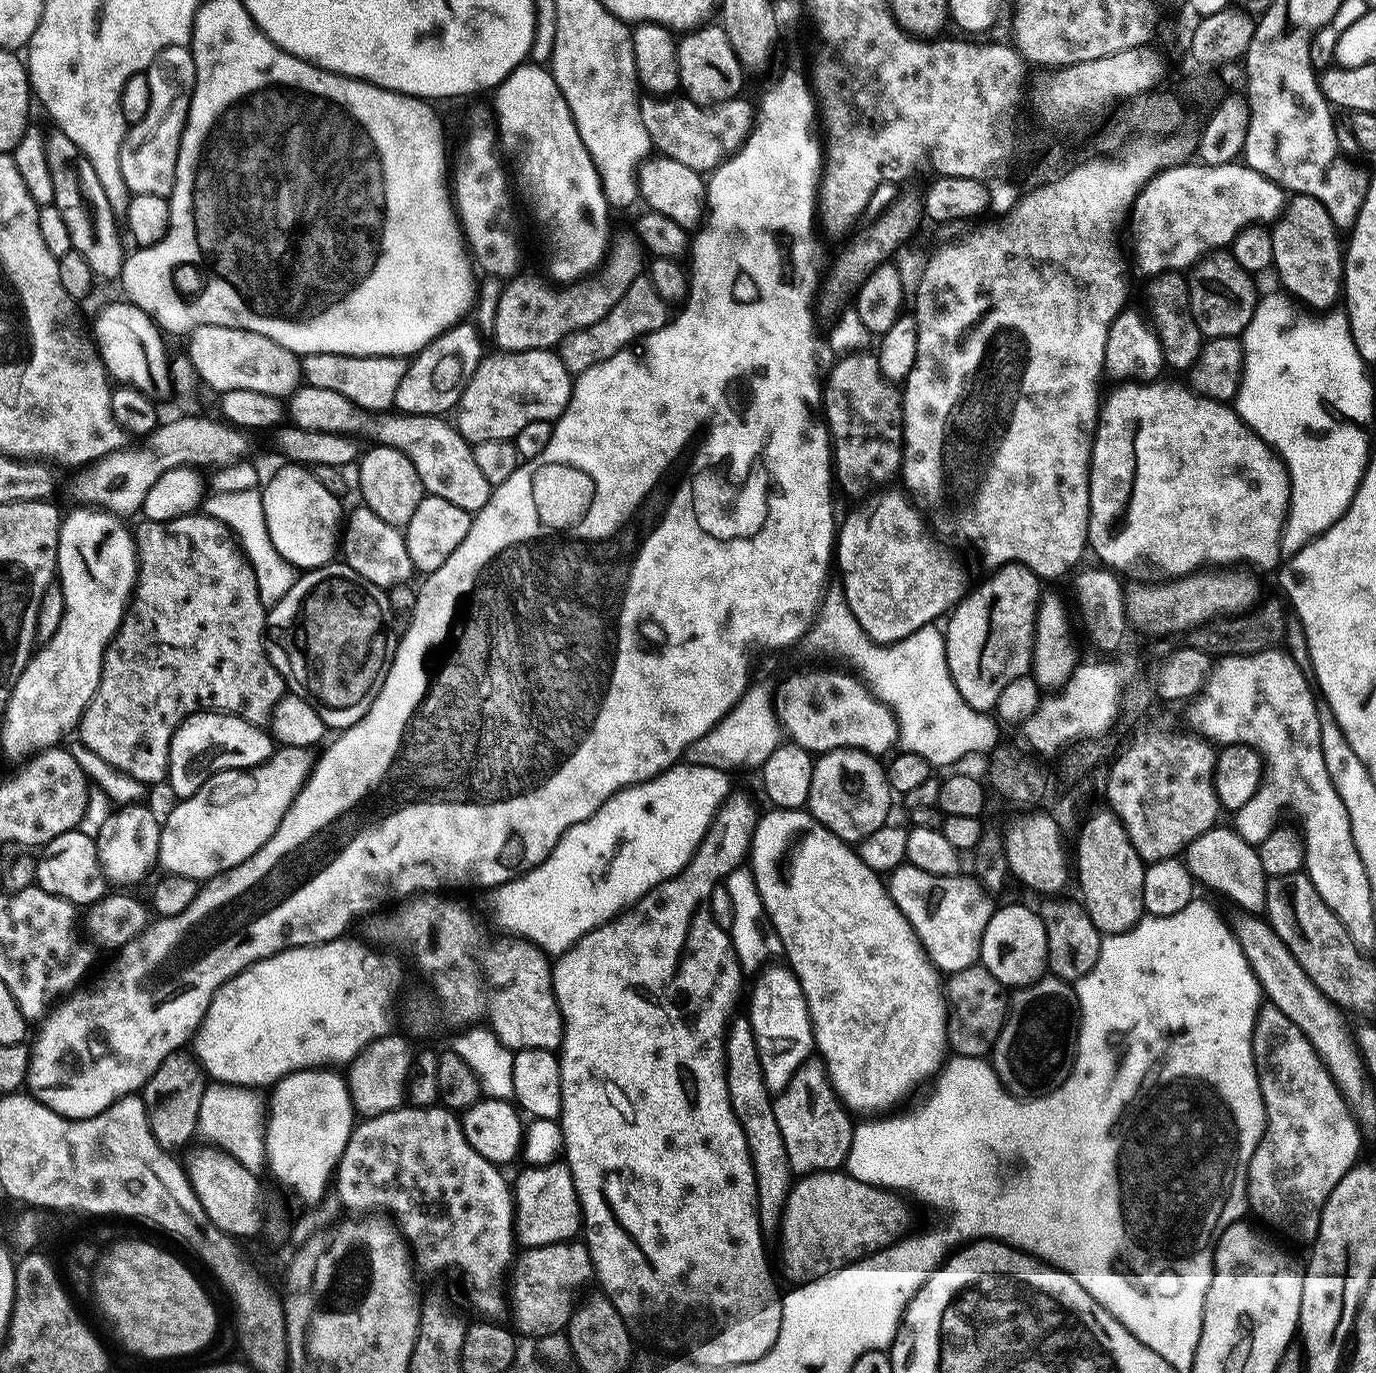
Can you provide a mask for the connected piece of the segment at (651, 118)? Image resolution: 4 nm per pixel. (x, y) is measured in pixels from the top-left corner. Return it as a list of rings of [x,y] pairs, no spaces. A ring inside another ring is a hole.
[[[646,94],[639,99],[640,117],[653,147],[663,156],[706,174],[744,144],[751,132],[752,106],[736,97],[711,105],[694,103],[682,94]]]

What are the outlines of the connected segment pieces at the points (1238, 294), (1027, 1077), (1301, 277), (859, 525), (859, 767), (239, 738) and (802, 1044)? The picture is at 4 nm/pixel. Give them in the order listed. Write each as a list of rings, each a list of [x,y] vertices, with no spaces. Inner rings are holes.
[[[1217,250],[1196,261],[1187,277],[1188,301],[1202,335],[1239,337],[1243,333],[1258,303],[1258,291],[1252,280],[1253,273],[1242,270],[1227,251]]]
[[[1045,974],[1025,988],[1015,989],[1008,1001],[1008,1016],[1004,1019],[996,1044],[990,1053],[990,1063],[1007,1092],[1021,1098],[1044,1096],[1055,1090],[1068,1077],[1076,1061],[1076,1043],[1080,1037],[1080,1002],[1075,987],[1067,980]]]
[[[1293,195],[1283,216],[1271,225],[1270,231],[1274,246],[1272,268],[1280,279],[1279,287],[1293,301],[1301,300],[1312,308],[1331,309],[1335,305],[1332,303],[1342,296],[1344,252],[1342,240],[1336,237],[1338,229],[1326,206],[1313,196]]]
[[[903,491],[900,492],[888,492],[877,504],[861,512],[852,512],[845,520],[843,517],[834,545],[834,568],[840,571],[838,587],[850,606],[850,614],[858,618],[858,626],[862,626],[864,633],[875,644],[896,644],[922,630],[922,626],[936,624],[940,615],[943,617],[956,607],[964,592],[961,572],[932,546],[931,540],[924,533],[925,521],[921,513],[918,511],[912,516],[914,512],[908,512],[912,504],[904,508],[910,502],[909,497]],[[892,512],[896,512],[896,520],[888,524],[888,516],[892,516]]]
[[[839,748],[815,757],[810,778],[807,811],[838,839],[856,846],[880,827],[887,825],[894,793],[888,785],[885,765],[877,757],[857,748]]]
[[[196,712],[180,723],[180,729],[170,742],[166,782],[177,798],[192,796],[216,772],[263,766],[273,751],[273,737],[261,725],[226,712]]]
[[[767,967],[760,975],[755,977],[756,985],[752,988],[752,1001],[748,1004],[746,1015],[752,1023],[752,1029],[756,1035],[756,1045],[758,1046],[758,1058],[762,1062],[762,1074],[768,1087],[768,1091],[775,1094],[794,1078],[794,1072],[802,1062],[807,1060],[814,1052],[814,1041],[812,1038],[812,1019],[808,1013],[808,1003],[804,997],[802,986],[797,982],[796,976],[787,967],[781,968]]]

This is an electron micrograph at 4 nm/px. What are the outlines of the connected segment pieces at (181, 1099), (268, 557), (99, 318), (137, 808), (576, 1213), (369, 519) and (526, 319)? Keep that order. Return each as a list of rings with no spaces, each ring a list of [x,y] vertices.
[[[181,1050],[167,1056],[144,1083],[142,1099],[150,1122],[150,1130],[158,1146],[169,1150],[184,1148],[197,1135],[198,1106],[202,1106],[202,1094],[206,1087],[206,1073],[187,1051]]]
[[[252,488],[237,493],[215,493],[209,497],[209,500],[207,497],[203,501],[203,515],[211,516],[228,528],[254,572],[254,578],[258,582],[258,594],[265,606],[278,603],[290,590],[290,586],[294,586],[298,572],[290,562],[286,562],[286,558],[282,558],[282,554],[278,554],[278,550],[274,550],[274,542],[270,542],[260,492]]]
[[[123,302],[124,304],[108,304],[96,316],[96,325],[91,325],[90,332],[96,342],[96,349],[100,351],[100,357],[104,368],[113,381],[124,386],[131,386],[142,390],[147,396],[161,398],[172,389],[169,378],[170,354],[164,350],[164,342],[160,338],[161,331],[155,320],[148,313],[134,303]]]
[[[132,802],[123,805],[122,810],[117,809],[104,822],[95,838],[100,864],[104,868],[105,876],[113,885],[136,884],[158,864],[157,852],[162,824],[153,814],[151,807],[140,803]]]
[[[553,1162],[528,1166],[525,1169],[525,1172],[514,1180],[517,1241],[525,1249],[530,1249],[573,1239],[581,1231],[582,1213],[572,1171],[567,1163]]]
[[[359,506],[352,513],[347,513],[346,527],[342,532],[342,560],[349,564],[362,578],[374,582],[374,586],[385,590],[396,584],[408,584],[414,569],[410,562],[410,554],[406,550],[404,533],[390,522],[384,522],[366,506]]]
[[[634,234],[619,236],[611,241],[604,264],[595,275],[583,282],[559,287],[562,289],[557,291],[544,284],[535,284],[525,274],[509,279],[501,287],[498,314],[494,314],[490,333],[491,339],[496,339],[495,347],[501,352],[525,352],[539,348],[552,350],[576,332],[594,326],[594,322],[602,322],[602,318],[618,306],[618,298],[622,298],[628,287],[646,272],[644,245]]]

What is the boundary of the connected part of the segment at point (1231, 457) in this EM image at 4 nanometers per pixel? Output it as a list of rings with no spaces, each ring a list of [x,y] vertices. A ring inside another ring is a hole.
[[[1124,382],[1121,388],[1116,388],[1112,393],[1108,392],[1107,395],[1103,397],[1103,404],[1110,404],[1110,406],[1116,406],[1116,404],[1134,404],[1134,444],[1136,444],[1136,452],[1134,452],[1134,467],[1132,468],[1132,462],[1116,462],[1116,458],[1091,458],[1088,462],[1088,493],[1090,494],[1090,506],[1088,507],[1088,542],[1091,551],[1096,551],[1096,556],[1101,565],[1107,566],[1112,570],[1121,570],[1120,568],[1132,568],[1135,564],[1148,564],[1152,563],[1154,567],[1160,572],[1165,572],[1165,577],[1168,578],[1179,578],[1182,576],[1191,576],[1197,570],[1207,569],[1209,566],[1246,566],[1242,564],[1253,564],[1256,568],[1261,568],[1262,571],[1268,572],[1273,568],[1273,570],[1279,569],[1282,564],[1282,557],[1280,554],[1280,538],[1284,535],[1284,521],[1288,518],[1288,499],[1292,491],[1290,490],[1290,478],[1288,476],[1288,467],[1284,465],[1284,461],[1277,456],[1276,451],[1267,444],[1267,442],[1259,436],[1259,434],[1252,428],[1249,428],[1247,424],[1241,420],[1239,414],[1237,414],[1235,407],[1229,406],[1227,403],[1221,402],[1219,400],[1211,400],[1205,396],[1201,396],[1198,392],[1193,392],[1191,387],[1185,386],[1184,388],[1180,384],[1152,384],[1156,382],[1144,382],[1148,384],[1130,384],[1134,382]],[[1122,470],[1130,470],[1130,475],[1132,475],[1132,494],[1128,498],[1128,506],[1124,514],[1124,521],[1121,522],[1116,516],[1100,516],[1100,488],[1107,486],[1108,482],[1116,482],[1122,474]]]

